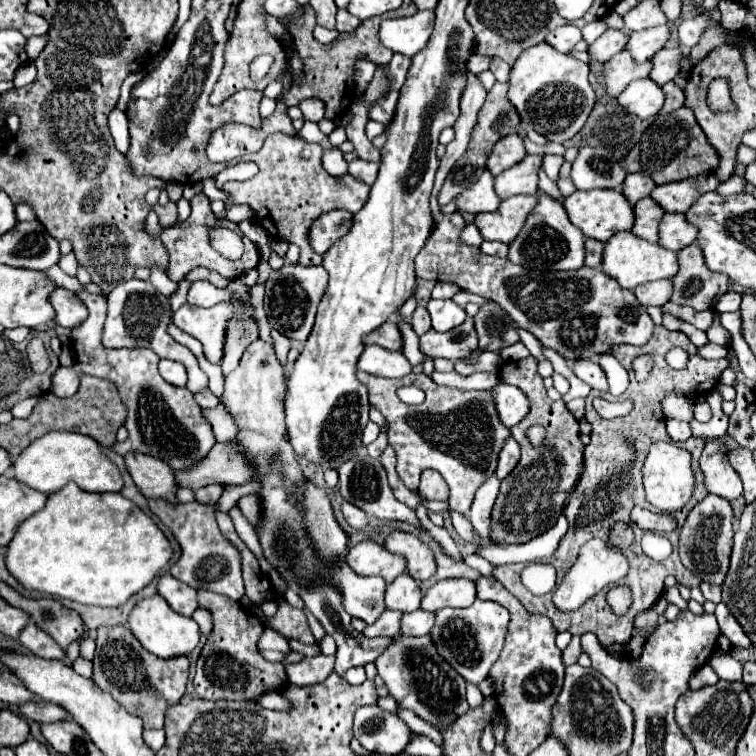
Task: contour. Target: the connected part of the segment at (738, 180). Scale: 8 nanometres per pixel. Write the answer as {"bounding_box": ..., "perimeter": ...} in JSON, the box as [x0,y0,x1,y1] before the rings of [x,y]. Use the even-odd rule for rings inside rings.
{"bounding_box":[715,176,755,196],"perimeter":[[[731,176],[727,182],[719,184],[719,188],[717,188],[715,192],[721,194],[721,196],[731,196],[731,194],[741,194],[741,192],[752,194],[754,188],[755,187],[747,182],[745,178],[741,178],[741,176]]]}

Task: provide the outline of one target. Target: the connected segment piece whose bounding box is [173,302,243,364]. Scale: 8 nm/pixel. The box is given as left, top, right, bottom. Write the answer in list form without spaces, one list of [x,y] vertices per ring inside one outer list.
[[[239,302],[217,304],[213,308],[183,306],[179,308],[177,316],[173,316],[173,322],[177,328],[203,344],[203,354],[211,364],[219,364],[223,358],[223,328],[227,320],[241,310],[243,306]]]

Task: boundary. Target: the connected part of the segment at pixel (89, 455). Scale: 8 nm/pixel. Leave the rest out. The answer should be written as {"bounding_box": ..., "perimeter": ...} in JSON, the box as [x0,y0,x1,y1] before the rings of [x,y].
{"bounding_box":[11,430,123,494],"perimeter":[[[57,430],[39,436],[27,448],[23,448],[19,456],[13,458],[11,468],[15,480],[45,494],[57,492],[67,482],[75,482],[85,492],[119,492],[123,486],[117,466],[99,450],[99,444],[77,432]]]}

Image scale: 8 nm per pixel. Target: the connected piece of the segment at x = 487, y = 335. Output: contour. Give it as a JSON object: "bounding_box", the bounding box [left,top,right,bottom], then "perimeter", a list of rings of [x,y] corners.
{"bounding_box":[475,302,519,354],"perimeter":[[[495,302],[481,306],[479,314],[475,316],[475,328],[479,338],[479,350],[499,354],[505,346],[511,346],[519,340],[513,320]]]}

